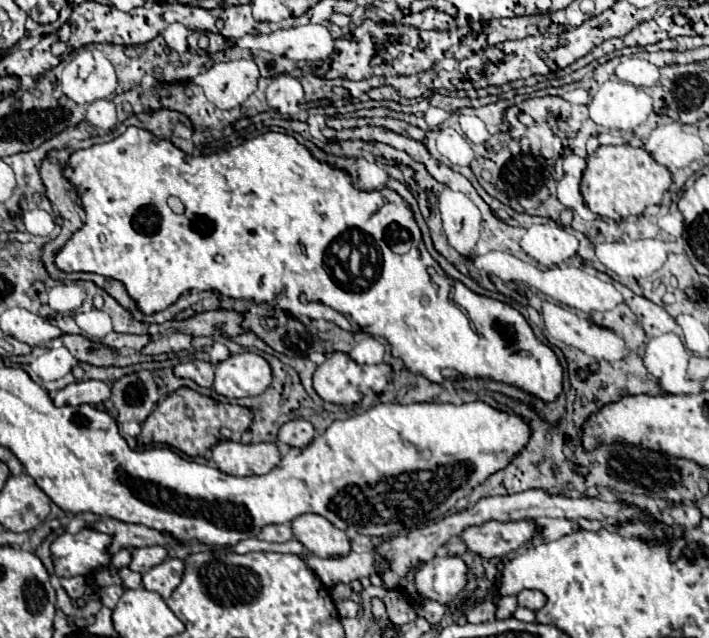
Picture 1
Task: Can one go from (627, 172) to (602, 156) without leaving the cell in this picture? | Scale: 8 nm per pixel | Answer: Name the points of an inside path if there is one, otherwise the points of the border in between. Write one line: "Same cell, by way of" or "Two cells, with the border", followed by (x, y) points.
Same cell, by way of (614, 168)

